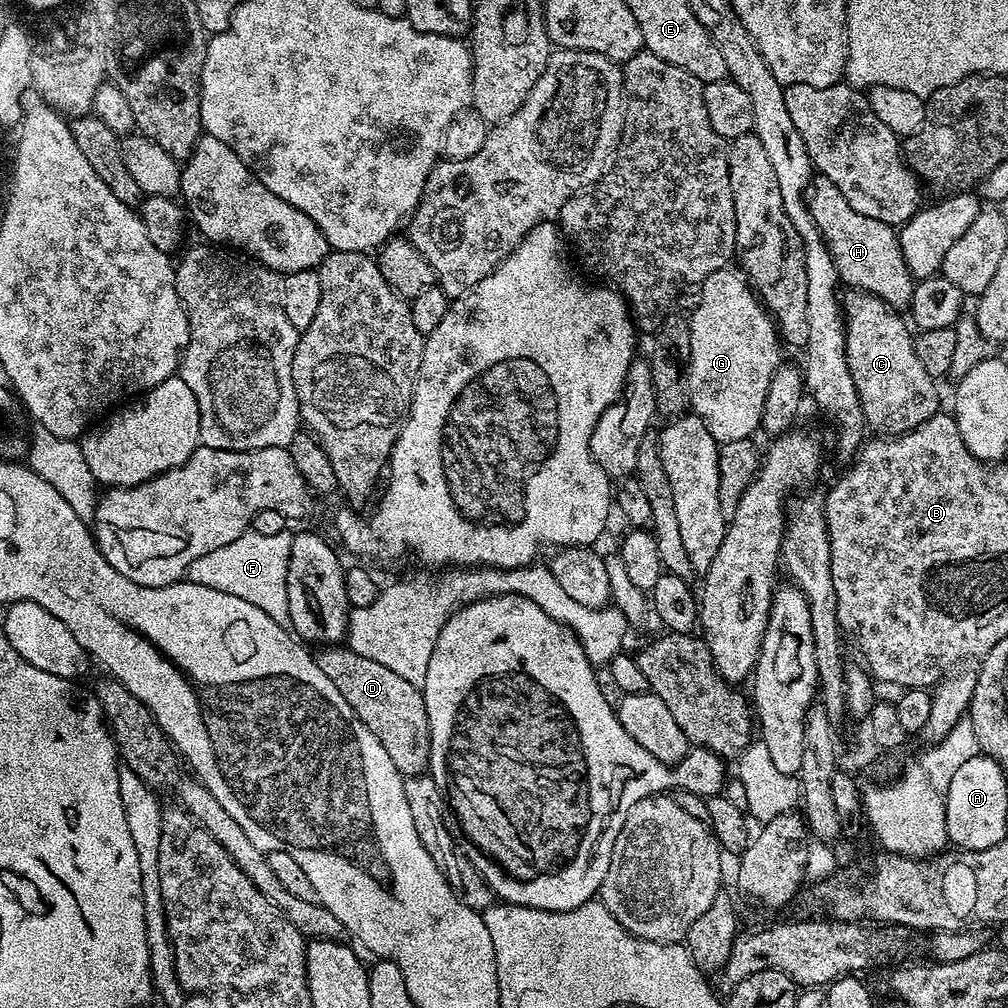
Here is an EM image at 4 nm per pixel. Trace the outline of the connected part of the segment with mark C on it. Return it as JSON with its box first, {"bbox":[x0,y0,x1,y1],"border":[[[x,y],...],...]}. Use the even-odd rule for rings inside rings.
{"bbox":[842,290,941,438],"border":[[[859,290],[849,293],[842,300],[846,360],[858,390],[867,431],[880,438],[905,436],[941,411],[937,381],[918,362],[909,321],[905,317],[904,321],[897,309],[874,294]]]}

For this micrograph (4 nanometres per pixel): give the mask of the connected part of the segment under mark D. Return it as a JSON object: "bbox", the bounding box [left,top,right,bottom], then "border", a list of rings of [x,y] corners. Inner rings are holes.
{"bbox":[314,646,430,776],"border":[[[324,646],[315,653],[314,659],[318,670],[338,686],[338,694],[350,702],[350,710],[358,714],[358,718],[368,727],[370,734],[382,742],[386,754],[390,754],[390,762],[400,771],[401,776],[419,776],[428,767],[428,755],[430,754],[430,738],[428,737],[428,719],[426,718],[426,702],[421,689],[406,682],[401,675],[394,674],[387,666],[382,666],[373,659],[362,658],[354,650],[347,646]]]}

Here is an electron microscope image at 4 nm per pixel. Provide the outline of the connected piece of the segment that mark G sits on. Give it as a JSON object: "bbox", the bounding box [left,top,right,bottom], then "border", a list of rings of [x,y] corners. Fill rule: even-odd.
{"bbox":[687,266,782,445],"border":[[[729,266],[718,270],[714,274],[710,274],[710,278],[706,278],[704,283],[699,285],[700,301],[697,302],[696,309],[690,312],[688,322],[690,326],[690,362],[687,366],[688,402],[691,411],[699,416],[700,420],[706,426],[706,430],[710,430],[710,434],[716,440],[717,445],[756,436],[756,428],[758,432],[758,429],[761,427],[760,415],[764,413],[764,407],[766,406],[766,390],[770,390],[770,378],[774,378],[774,374],[778,371],[782,363],[782,357],[780,357],[780,344],[782,348],[782,340],[778,335],[778,328],[774,323],[773,317],[766,311],[765,305],[758,299],[757,293],[750,287],[749,281],[739,271],[736,273],[734,268]]]}

